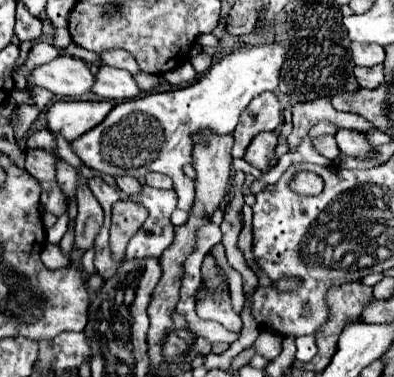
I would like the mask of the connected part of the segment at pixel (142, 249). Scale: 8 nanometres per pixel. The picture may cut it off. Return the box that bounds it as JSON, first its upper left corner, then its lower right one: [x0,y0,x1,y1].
[126,185,178,259]

